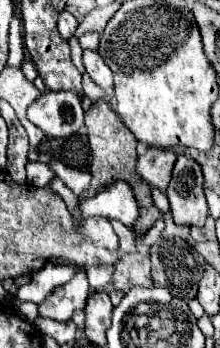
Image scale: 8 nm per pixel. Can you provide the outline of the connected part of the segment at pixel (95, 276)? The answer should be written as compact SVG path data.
M87 266L87 278L93 288L103 288L111 282L113 266Z

